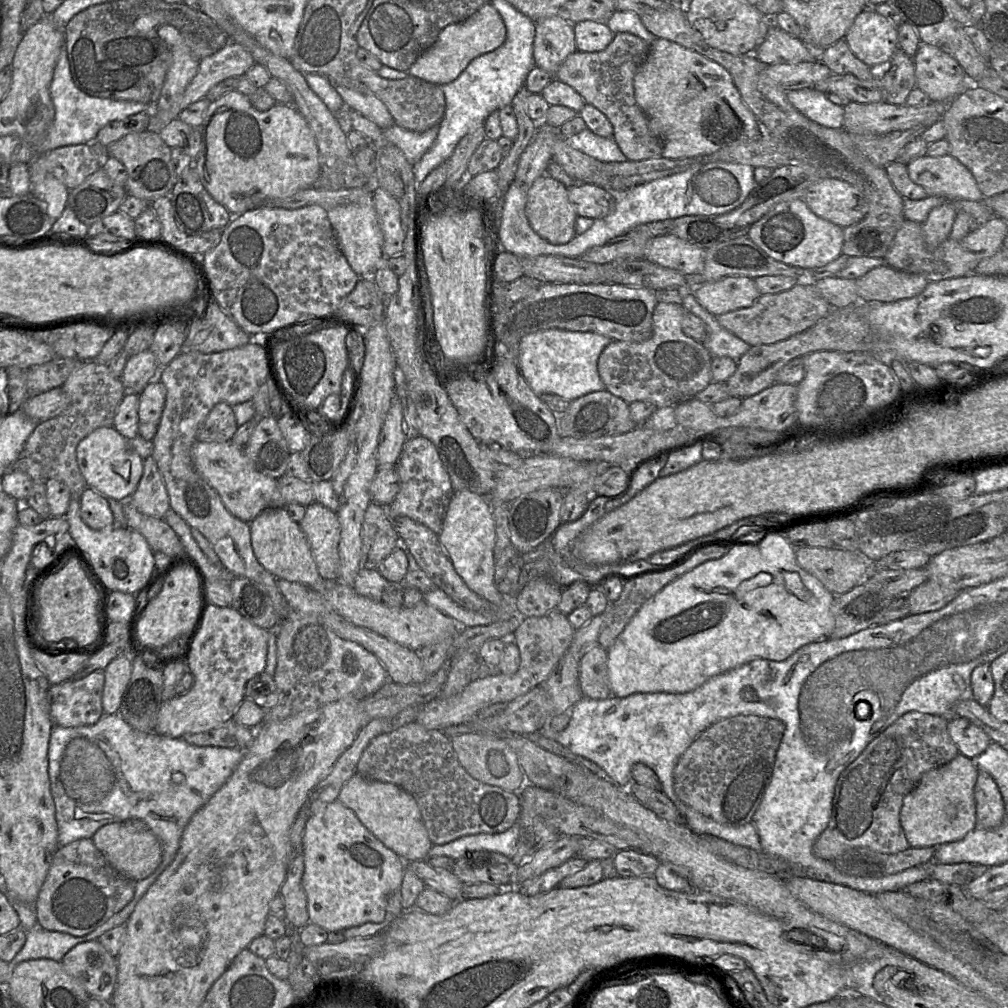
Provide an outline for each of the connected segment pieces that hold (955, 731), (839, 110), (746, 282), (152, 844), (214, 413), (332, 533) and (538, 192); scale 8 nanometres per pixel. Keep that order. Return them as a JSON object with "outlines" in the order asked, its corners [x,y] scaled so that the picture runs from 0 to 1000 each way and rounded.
{"outlines":[[[[953,710],[941,715],[940,726],[951,747],[963,753],[971,750],[983,737],[975,723]]],[[[807,87],[780,89],[784,102],[804,119],[821,127],[835,128],[837,106],[825,102],[821,95]]],[[[721,274],[697,281],[688,287],[688,292],[709,313],[742,306],[755,294],[748,277],[738,274]]],[[[130,813],[105,817],[94,825],[91,832],[111,861],[132,874],[146,871],[160,855],[161,838],[156,829],[140,813]]],[[[222,399],[214,401],[198,422],[194,437],[201,438],[225,438],[235,428],[236,422],[230,404]]],[[[312,498],[305,502],[297,520],[304,531],[317,571],[333,575],[337,565],[335,542],[338,529],[334,508]]],[[[541,173],[522,188],[522,214],[530,230],[547,242],[561,242],[570,233],[572,212],[563,196],[563,187]]]]}

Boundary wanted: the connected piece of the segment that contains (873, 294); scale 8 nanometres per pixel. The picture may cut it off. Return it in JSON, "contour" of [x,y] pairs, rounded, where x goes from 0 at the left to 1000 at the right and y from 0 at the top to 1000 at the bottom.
{"contour":[[[872,264],[849,278],[851,299],[885,301],[912,293],[921,283],[917,275]]]}

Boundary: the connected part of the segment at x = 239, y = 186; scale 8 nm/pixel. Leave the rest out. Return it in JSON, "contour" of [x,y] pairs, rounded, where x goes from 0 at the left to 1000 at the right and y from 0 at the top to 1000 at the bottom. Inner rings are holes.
{"contour":[[[231,89],[215,99],[210,100],[205,108],[201,123],[198,126],[192,127],[198,127],[199,147],[196,155],[191,159],[191,166],[193,167],[204,189],[214,200],[220,203],[230,213],[230,215],[238,214],[244,209],[254,207],[256,205],[261,205],[260,201],[267,198],[282,197],[292,193],[297,188],[309,187],[317,175],[318,166],[316,162],[316,150],[312,134],[302,116],[290,105],[274,103],[267,109],[256,110],[250,105],[246,95]]]}

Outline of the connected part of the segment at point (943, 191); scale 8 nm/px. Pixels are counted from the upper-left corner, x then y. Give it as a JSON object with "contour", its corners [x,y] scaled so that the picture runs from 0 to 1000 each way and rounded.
{"contour":[[[944,154],[915,155],[900,163],[903,178],[916,186],[922,194],[938,199],[973,199],[973,191],[965,173]]]}

